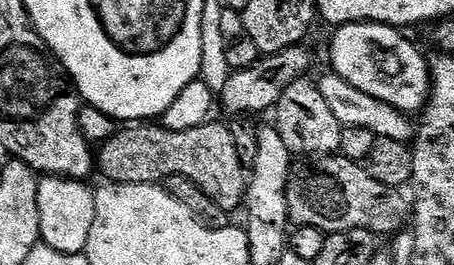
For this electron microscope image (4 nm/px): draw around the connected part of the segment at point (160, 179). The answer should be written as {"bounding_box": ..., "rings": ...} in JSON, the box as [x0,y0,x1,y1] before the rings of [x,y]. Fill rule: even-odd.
{"bounding_box":[96,122,248,214],"rings":[[[142,122],[137,126],[119,127],[118,133],[108,142],[104,142],[96,152],[96,168],[106,175],[105,179],[111,184],[162,184],[168,178],[179,176],[188,178],[188,182],[196,182],[216,206],[220,206],[231,214],[237,213],[243,207],[246,198],[248,170],[236,155],[236,142],[232,142],[232,134],[225,123],[214,124],[207,122],[192,130],[168,130],[158,122]]]}

